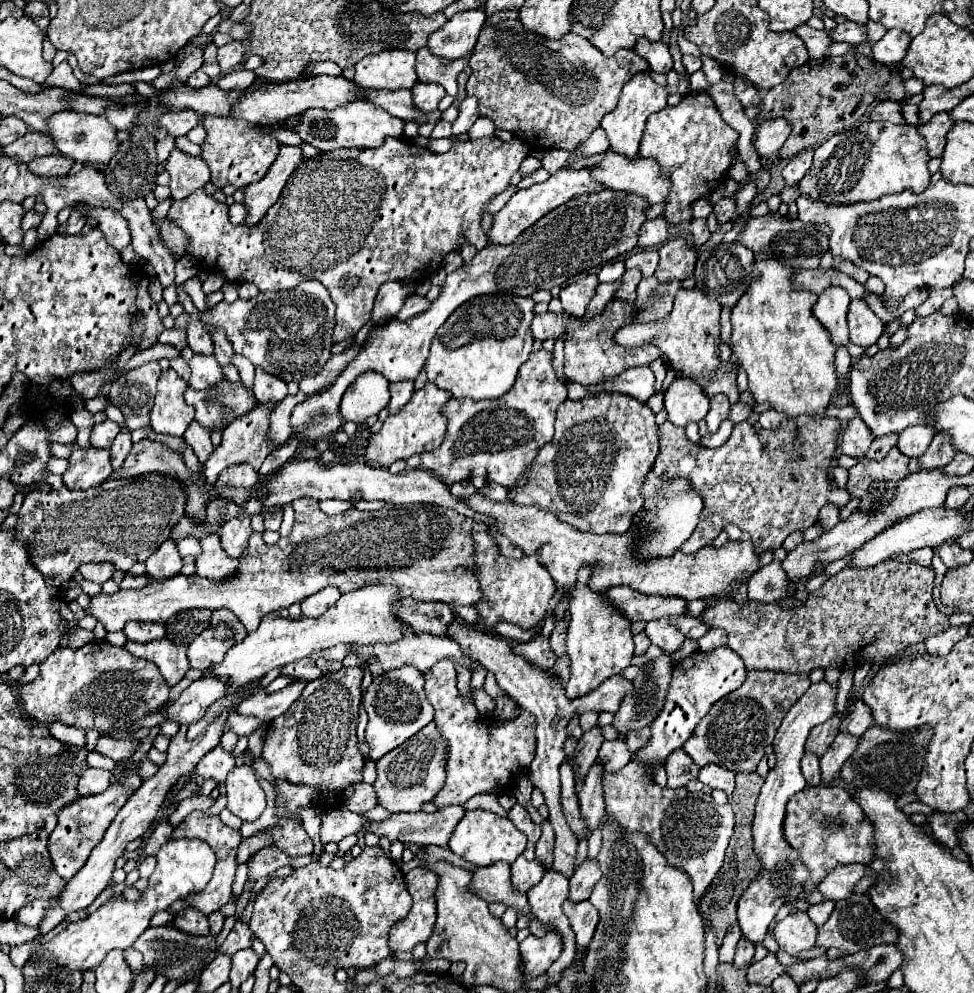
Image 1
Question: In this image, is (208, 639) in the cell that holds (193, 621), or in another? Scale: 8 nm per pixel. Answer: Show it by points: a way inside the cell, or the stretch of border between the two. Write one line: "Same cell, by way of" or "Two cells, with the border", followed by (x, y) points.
Two cells, with the border (188, 645), (203, 630), (210, 627)

